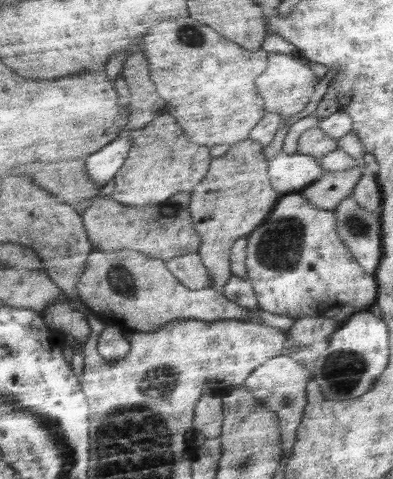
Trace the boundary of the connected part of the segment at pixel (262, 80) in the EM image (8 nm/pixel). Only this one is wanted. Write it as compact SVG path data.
M269 52L268 63L270 63L268 69L256 79L258 93L260 96L264 96L264 100L267 102L267 111L270 113L277 111L285 121L306 111L320 82L314 69L308 63L302 63L300 56L292 57L286 53Z

